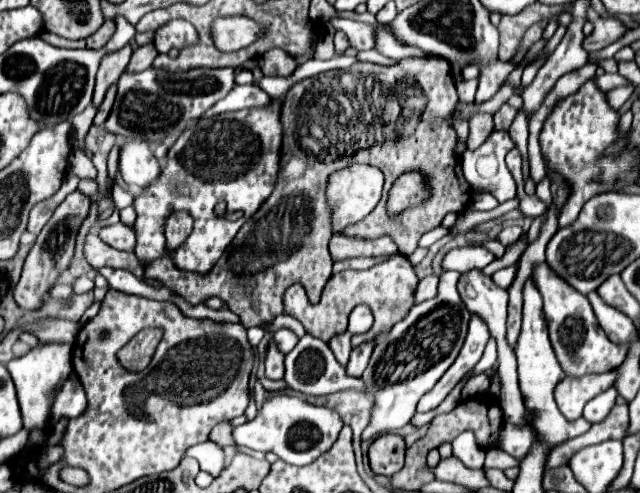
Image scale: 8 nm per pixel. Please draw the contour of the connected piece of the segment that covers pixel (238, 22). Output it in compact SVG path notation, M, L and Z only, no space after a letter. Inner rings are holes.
M246 16L218 18L212 24L212 40L220 52L236 52L262 38L266 34L264 30L262 24L256 24Z

